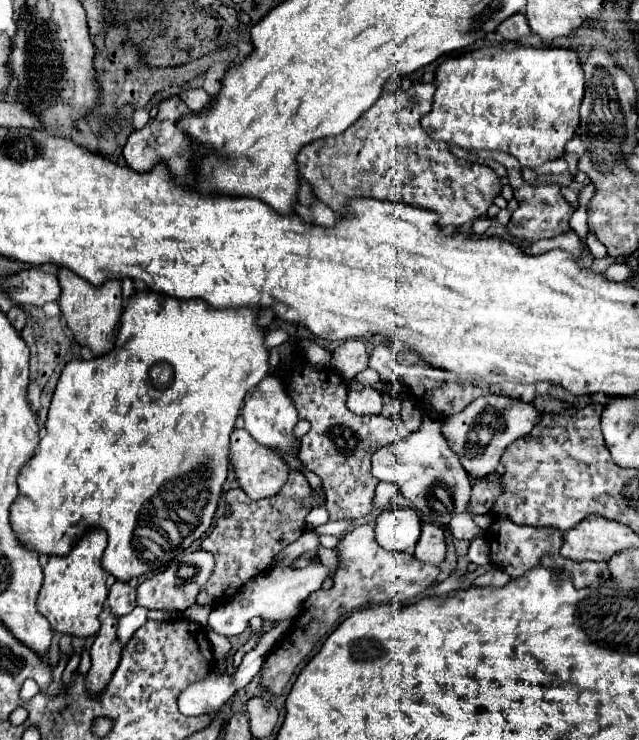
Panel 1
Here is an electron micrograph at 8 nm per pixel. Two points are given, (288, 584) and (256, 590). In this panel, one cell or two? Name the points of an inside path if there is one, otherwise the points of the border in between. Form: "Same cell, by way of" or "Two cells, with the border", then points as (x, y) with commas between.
Same cell, by way of (272, 590)

